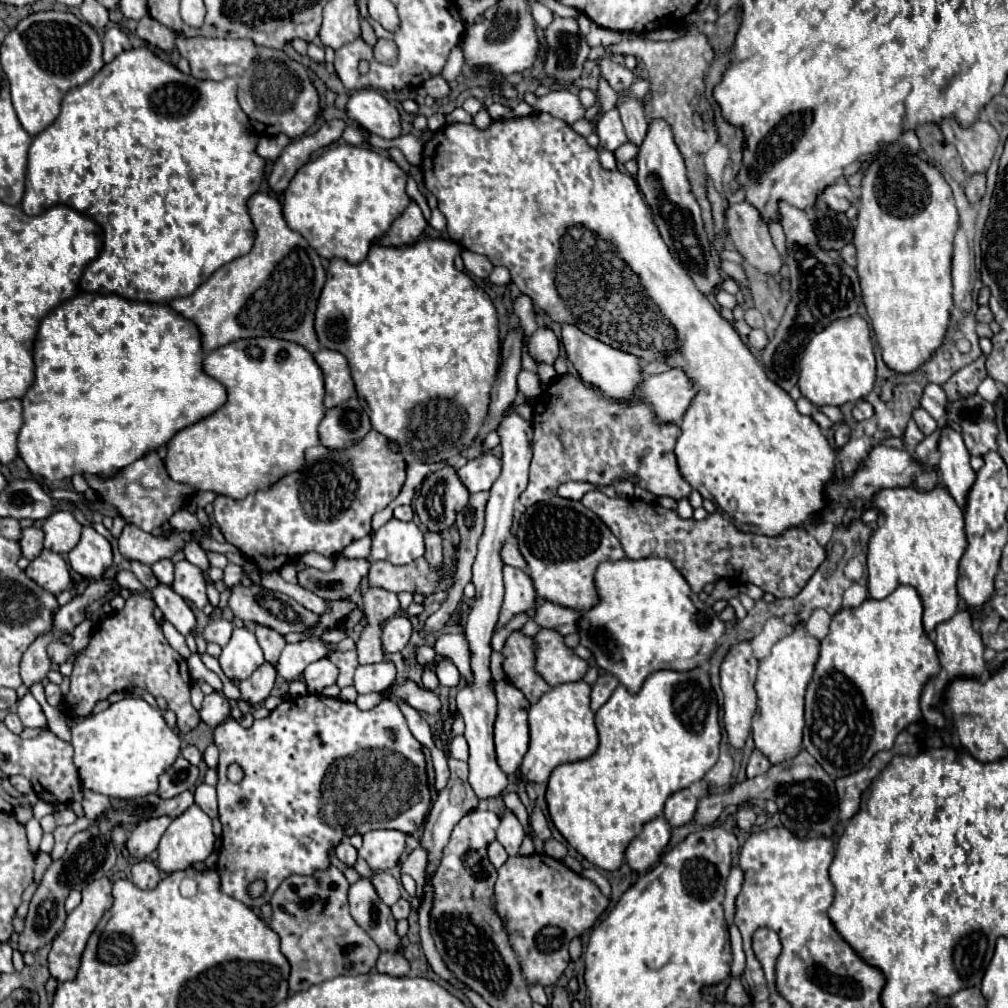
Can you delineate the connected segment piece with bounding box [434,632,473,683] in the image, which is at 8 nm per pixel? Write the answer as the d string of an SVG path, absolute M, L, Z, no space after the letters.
M456 632L456 634L442 634L436 642L436 654L442 657L448 657L453 662L464 677L466 683L472 681L472 668L470 668L470 650L468 650L468 640L464 638L464 632Z

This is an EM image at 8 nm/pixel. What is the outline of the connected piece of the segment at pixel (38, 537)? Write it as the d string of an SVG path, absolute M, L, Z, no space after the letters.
M36 526L24 528L24 530L22 530L22 540L20 540L22 556L28 558L28 560L36 558L36 556L44 550L42 542L44 542L44 532L42 532L40 528L36 528Z

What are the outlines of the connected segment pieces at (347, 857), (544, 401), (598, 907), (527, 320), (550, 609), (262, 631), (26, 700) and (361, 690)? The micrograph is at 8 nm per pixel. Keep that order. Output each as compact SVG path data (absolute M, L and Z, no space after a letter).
M344 838L338 846L336 846L336 856L338 856L338 860L340 862L344 862L346 866L354 866L354 862L356 862L356 858L358 858L358 854L356 854L356 848L350 844L350 840L348 838Z
M564 374L536 398L532 426L534 456L530 464L530 482L520 496L524 506L554 498L558 486L570 480L608 484L626 478L638 482L656 496L674 500L688 498L692 492L692 486L678 470L674 454L680 426L660 422L654 410L640 400L632 400L632 404L608 400L580 378Z
M546 854L510 856L498 868L494 894L496 912L506 926L510 946L518 954L522 976L526 982L538 982L542 986L554 986L558 982L570 962L568 944L572 938L588 932L610 904L592 880Z
M520 296L518 300L514 300L514 312L520 316L520 326L524 330L524 338L530 338L536 332L536 320L534 320L534 308L532 308L532 300L528 296Z
M544 602L542 606L536 608L534 620L542 628L552 628L552 630L558 630L562 636L566 636L576 632L576 618L580 618L580 614L582 614L580 610L568 610L566 606Z
M254 626L254 634L256 634L256 638L264 650L264 658L268 662L272 662L272 666L276 666L280 652L286 646L284 636L272 628L266 628L266 626Z
M28 692L22 700L18 700L18 716L26 728L42 728L46 726L46 716L36 698Z
M382 660L370 666L358 666L354 676L354 688L358 694L370 694L370 692L382 692L388 686L392 686L396 678L396 666L390 660Z

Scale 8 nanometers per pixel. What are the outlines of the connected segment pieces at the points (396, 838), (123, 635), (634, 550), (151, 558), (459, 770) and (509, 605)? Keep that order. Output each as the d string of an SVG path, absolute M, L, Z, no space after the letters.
M372 830L364 834L364 846L358 854L370 864L372 870L390 870L398 864L404 848L406 836L398 830Z
M132 594L126 600L126 606L118 612L114 612L112 616L108 616L104 622L100 622L100 626L96 628L90 646L76 658L74 662L74 670L70 674L70 692L64 698L66 708L70 710L68 714L76 714L76 716L88 716L94 708L94 704L98 700L108 698L112 692L126 692L132 686L140 686L146 692L150 692L152 696L162 696L168 702L168 708L172 712L176 712L178 716L178 730L190 732L198 726L200 722L200 714L194 710L194 706L190 704L190 672L188 672L188 664L186 660L168 644L168 640L162 634L160 624L154 620L152 610L154 610L154 602L152 598L144 598L140 594Z
M598 490L586 492L582 504L612 530L628 558L654 556L670 560L694 592L702 592L708 582L718 582L722 576L722 580L730 580L736 586L754 584L776 598L796 596L826 558L824 548L804 528L786 530L782 536L744 534L738 532L730 520L720 516L720 512L704 520L684 520L676 510L664 510L660 504L656 508L656 504L646 504L636 498L608 498Z
M128 524L122 536L118 538L118 546L120 546L122 556L126 556L128 560L140 560L142 564L152 566L154 562L162 558L172 558L174 552L184 548L186 540L196 540L196 538L186 532L174 532L170 534L170 538L152 536L140 530L138 526Z
M450 758L450 780L446 784L446 788L438 794L438 800L432 804L432 810L424 822L424 836L422 836L422 842L420 846L428 852L428 868L426 868L426 876L430 876L436 866L438 866L438 860L440 860L440 854L442 854L442 848L446 846L448 838L450 838L450 832L452 828L464 818L464 814L470 814L472 810L478 808L478 798L474 794L474 790L470 788L468 784L468 764L466 762L460 762L456 758Z
M504 566L504 604L500 608L500 622L496 622L496 630L508 624L516 614L528 612L536 608L536 588L532 586L532 578L520 568Z

